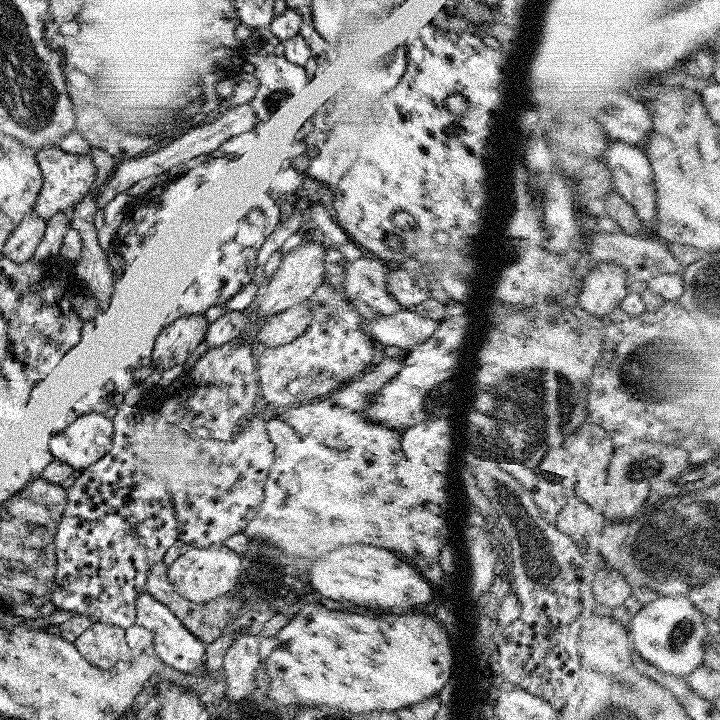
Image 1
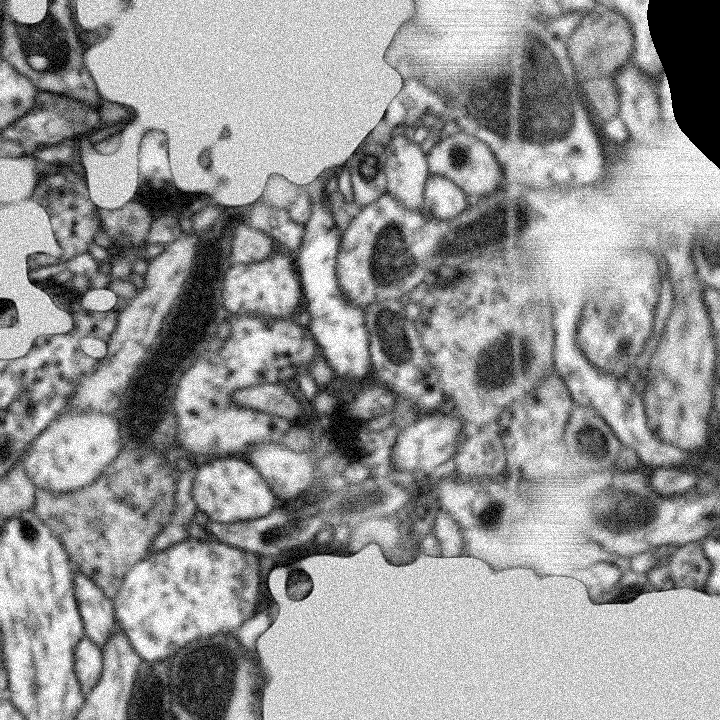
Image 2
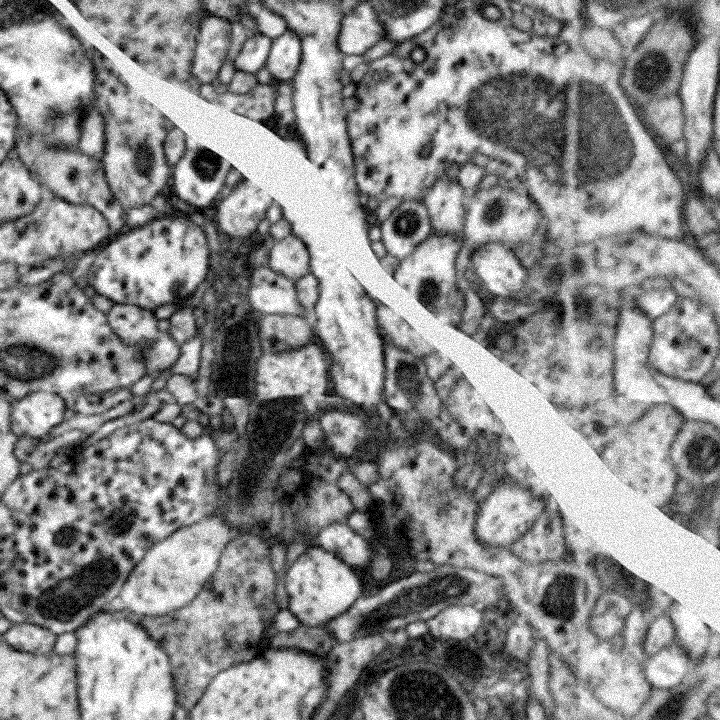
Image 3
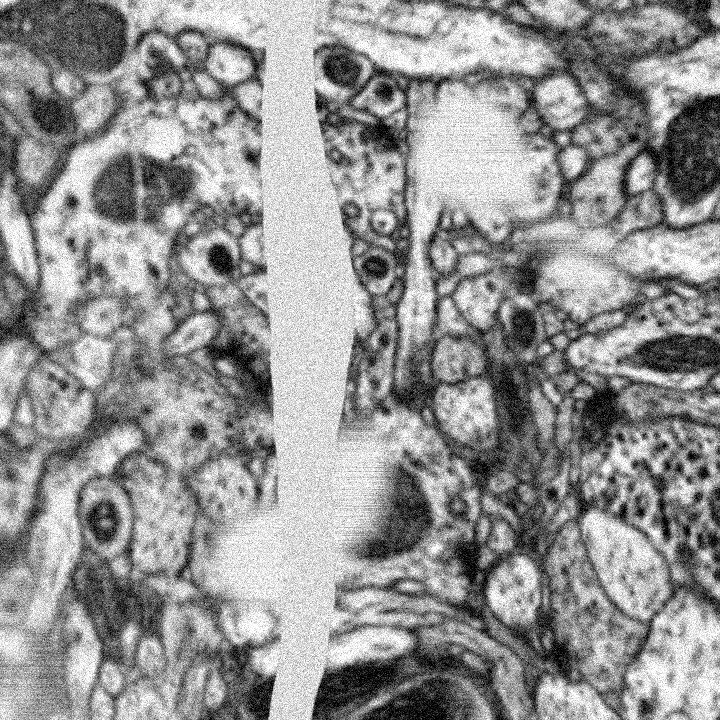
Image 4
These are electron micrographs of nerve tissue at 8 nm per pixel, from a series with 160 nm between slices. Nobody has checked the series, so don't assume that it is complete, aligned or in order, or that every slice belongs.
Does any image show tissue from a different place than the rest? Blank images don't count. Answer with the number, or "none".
none

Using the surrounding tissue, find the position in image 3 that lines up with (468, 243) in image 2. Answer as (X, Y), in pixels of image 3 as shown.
(519, 294)

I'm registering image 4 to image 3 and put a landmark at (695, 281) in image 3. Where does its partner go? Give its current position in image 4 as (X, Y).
(35, 336)

